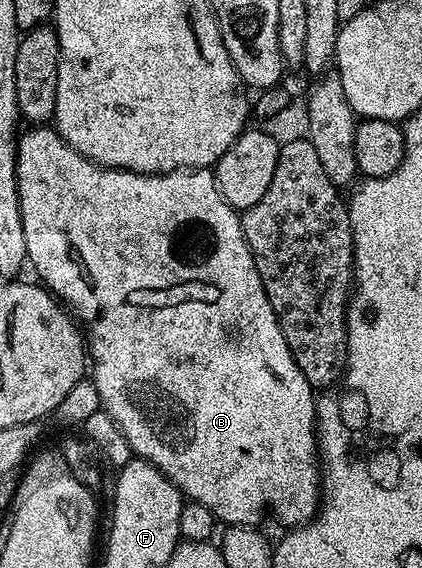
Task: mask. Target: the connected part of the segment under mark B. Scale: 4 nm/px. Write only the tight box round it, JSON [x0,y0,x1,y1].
[16,128,322,527]

